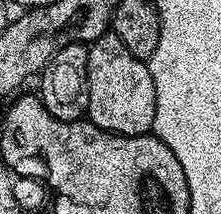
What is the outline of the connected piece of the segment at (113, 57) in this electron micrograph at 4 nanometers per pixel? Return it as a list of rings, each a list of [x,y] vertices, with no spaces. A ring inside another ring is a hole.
[[[111,31],[92,41],[88,51],[88,120],[108,133],[119,135],[149,133],[155,119],[155,83],[151,79],[148,64],[131,55],[131,51],[123,47],[123,39],[119,39],[119,35]]]

